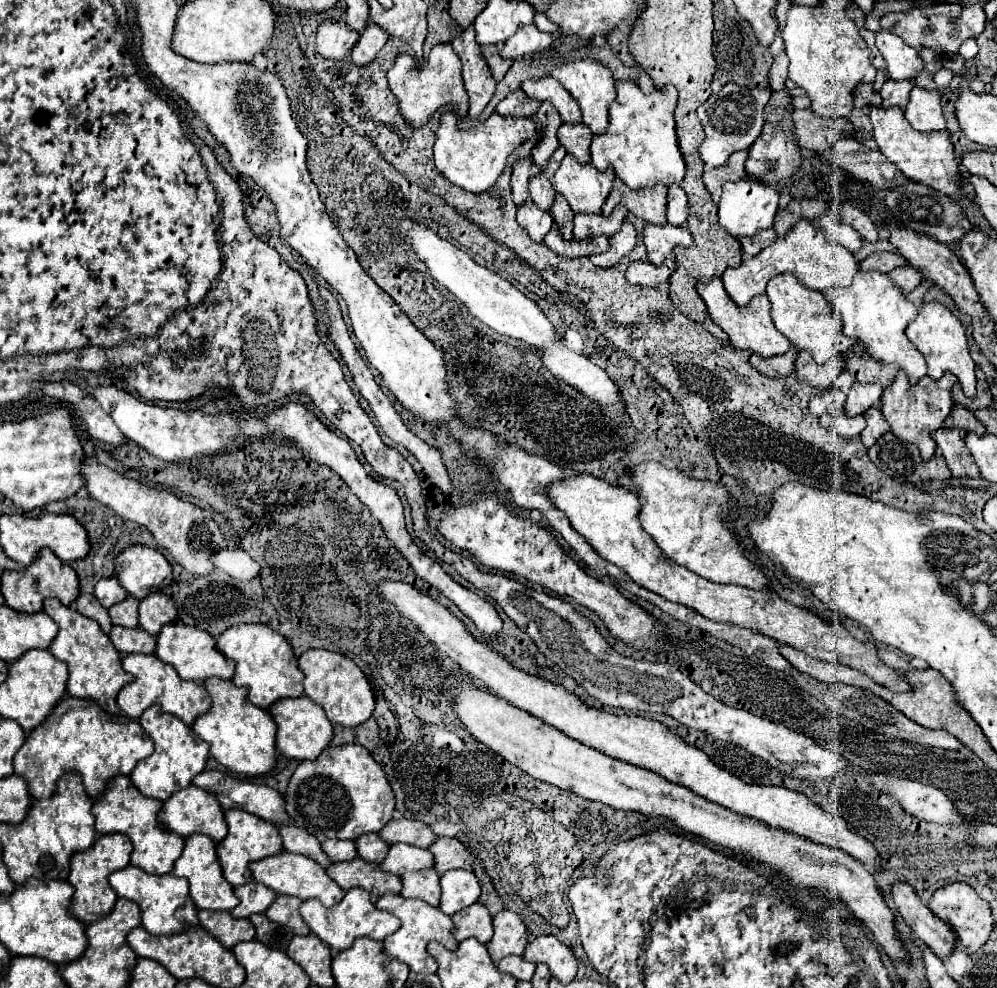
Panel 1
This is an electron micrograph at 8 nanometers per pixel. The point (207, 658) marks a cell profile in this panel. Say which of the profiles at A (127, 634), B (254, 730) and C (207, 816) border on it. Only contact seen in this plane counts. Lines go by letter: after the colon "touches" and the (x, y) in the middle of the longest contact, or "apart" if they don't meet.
A: touches (155, 645)
B: touches (217, 677)
C: apart

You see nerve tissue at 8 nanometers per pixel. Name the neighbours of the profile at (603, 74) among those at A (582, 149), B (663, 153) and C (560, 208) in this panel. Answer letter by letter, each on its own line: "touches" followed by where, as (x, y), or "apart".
A: touches (588, 127)
B: touches (608, 111)
C: apart

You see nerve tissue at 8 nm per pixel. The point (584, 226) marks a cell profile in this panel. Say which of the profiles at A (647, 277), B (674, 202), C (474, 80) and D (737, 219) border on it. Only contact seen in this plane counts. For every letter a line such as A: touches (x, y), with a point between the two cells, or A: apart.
A: apart
B: apart
C: apart
D: apart

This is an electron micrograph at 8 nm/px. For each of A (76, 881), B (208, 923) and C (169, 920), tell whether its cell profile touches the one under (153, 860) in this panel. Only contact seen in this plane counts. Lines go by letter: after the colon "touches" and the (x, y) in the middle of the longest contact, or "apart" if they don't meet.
A: touches (126, 835)
B: apart
C: touches (147, 871)

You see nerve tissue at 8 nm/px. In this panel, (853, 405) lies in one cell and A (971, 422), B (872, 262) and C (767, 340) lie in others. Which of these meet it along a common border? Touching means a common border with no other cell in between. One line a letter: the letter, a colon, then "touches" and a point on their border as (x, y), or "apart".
A: apart
B: apart
C: apart

